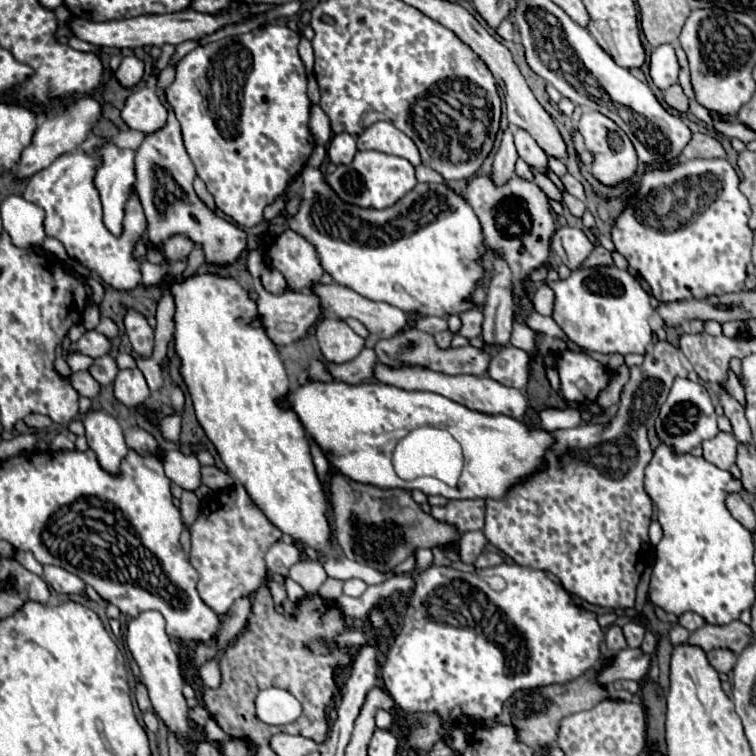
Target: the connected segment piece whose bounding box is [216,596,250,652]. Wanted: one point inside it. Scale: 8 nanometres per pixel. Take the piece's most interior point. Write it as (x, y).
(235, 620)

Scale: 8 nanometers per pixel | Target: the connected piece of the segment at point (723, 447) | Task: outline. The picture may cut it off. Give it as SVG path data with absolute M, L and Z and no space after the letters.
M720 432L718 436L702 442L704 458L722 470L728 470L736 462L736 446L738 442L728 432Z

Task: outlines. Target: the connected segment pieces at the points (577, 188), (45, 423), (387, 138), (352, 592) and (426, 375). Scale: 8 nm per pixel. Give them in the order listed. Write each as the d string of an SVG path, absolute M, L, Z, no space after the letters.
M566 173L560 179L564 184L566 190L571 195L575 196L578 199L584 199L585 191L583 189L583 185L577 179L572 177L570 173Z
M30 414L24 418L24 422L26 422L26 426L30 426L34 430L44 430L52 424L52 420L48 416L42 416L42 414Z
M376 122L358 136L358 150L378 150L384 154L406 158L410 164L420 164L416 144L398 130L392 122Z
M346 580L344 582L344 594L352 596L352 598L358 598L366 588L368 588L368 584L362 580Z
M378 364L378 372L376 378L384 384L392 384L404 390L428 390L440 396L446 396L470 410L482 412L482 414L504 414L510 416L514 420L522 420L524 412L526 412L526 398L520 390L498 384L496 380L490 380L490 376L446 376L446 374L438 374L438 372L426 372L426 368L406 368L406 372L390 372L390 368L382 368L382 364Z

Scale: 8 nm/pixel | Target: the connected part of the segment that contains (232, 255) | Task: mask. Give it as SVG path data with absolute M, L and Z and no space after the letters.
M186 42L180 44L170 58L166 70L160 72L158 84L156 84L156 94L164 102L164 108L170 112L168 122L164 128L156 130L154 134L148 134L140 148L136 150L136 192L142 202L146 220L148 220L148 238L152 244L162 246L164 240L172 234L184 234L190 236L194 242L200 242L204 246L204 254L208 262L214 264L232 264L240 252L246 248L246 234L236 226L226 222L224 218L212 214L196 196L192 188L192 180L196 178L196 168L182 144L182 134L180 134L180 124L174 116L174 110L166 102L164 90L166 86L172 84L174 80L174 68L184 58L188 52L192 52L198 46L198 42Z

